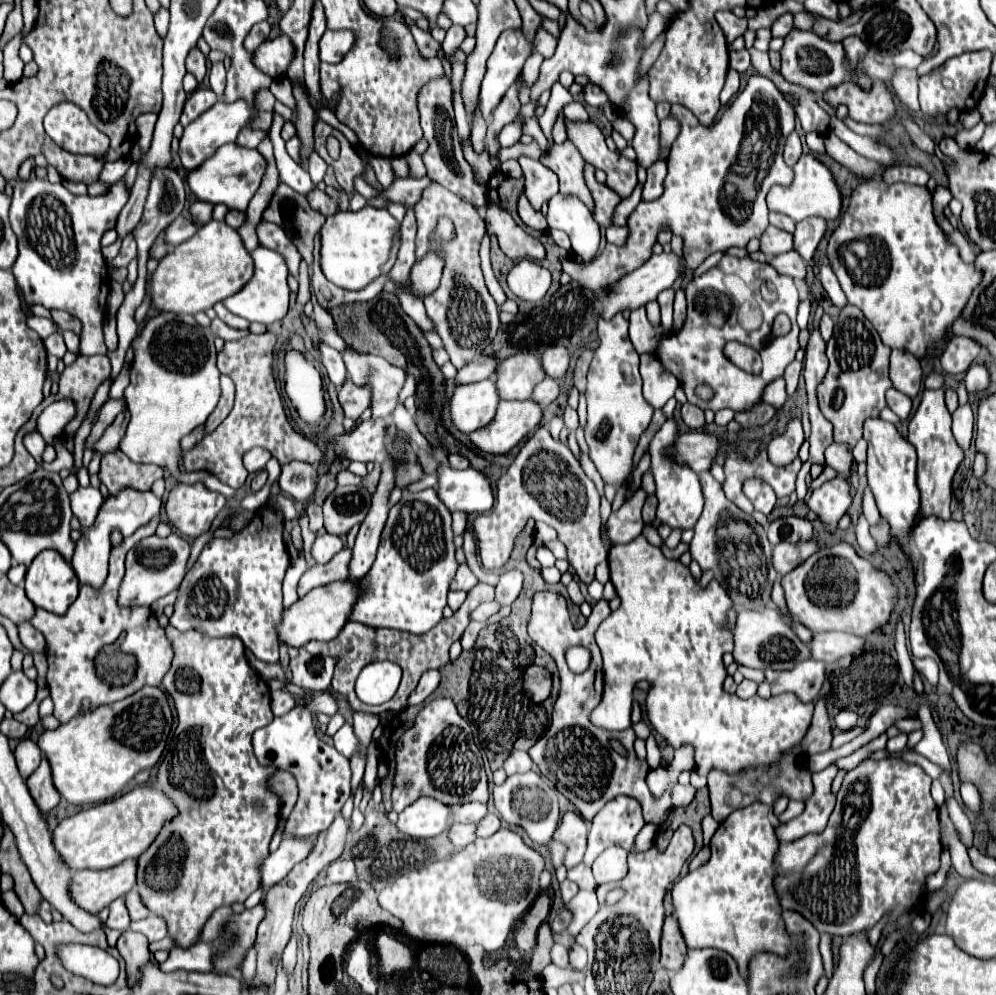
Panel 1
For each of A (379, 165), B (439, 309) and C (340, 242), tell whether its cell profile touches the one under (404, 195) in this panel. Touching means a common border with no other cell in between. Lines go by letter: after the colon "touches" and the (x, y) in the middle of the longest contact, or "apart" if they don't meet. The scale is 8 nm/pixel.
A: touches (390, 186)
B: touches (422, 192)
C: touches (376, 206)

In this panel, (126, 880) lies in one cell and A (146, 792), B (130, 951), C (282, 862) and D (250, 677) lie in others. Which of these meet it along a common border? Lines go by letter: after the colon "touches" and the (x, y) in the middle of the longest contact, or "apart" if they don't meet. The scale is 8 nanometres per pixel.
A: touches (105, 868)
B: apart
C: apart
D: touches (136, 872)

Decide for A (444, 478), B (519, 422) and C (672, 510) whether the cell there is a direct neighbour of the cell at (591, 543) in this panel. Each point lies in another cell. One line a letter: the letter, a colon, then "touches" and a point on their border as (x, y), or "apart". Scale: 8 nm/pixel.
A: touches (491, 505)
B: touches (532, 432)
C: apart

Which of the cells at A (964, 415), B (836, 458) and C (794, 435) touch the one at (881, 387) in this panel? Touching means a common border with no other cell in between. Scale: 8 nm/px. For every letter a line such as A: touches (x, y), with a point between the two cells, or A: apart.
A: apart
B: touches (843, 443)
C: apart

